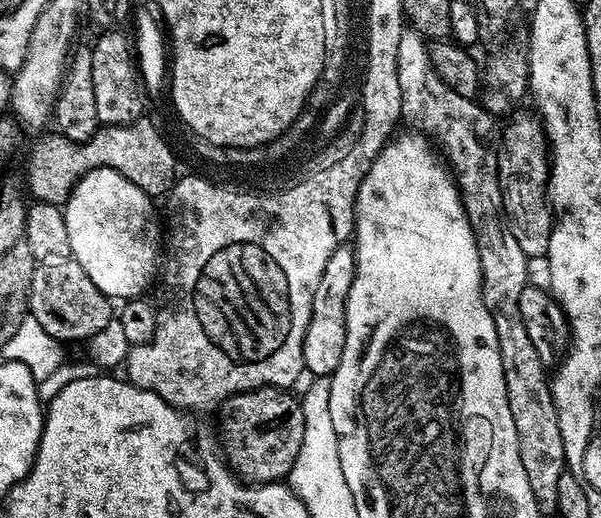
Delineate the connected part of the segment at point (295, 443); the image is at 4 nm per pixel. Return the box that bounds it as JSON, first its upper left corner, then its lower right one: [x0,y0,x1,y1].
[219,388,305,484]

